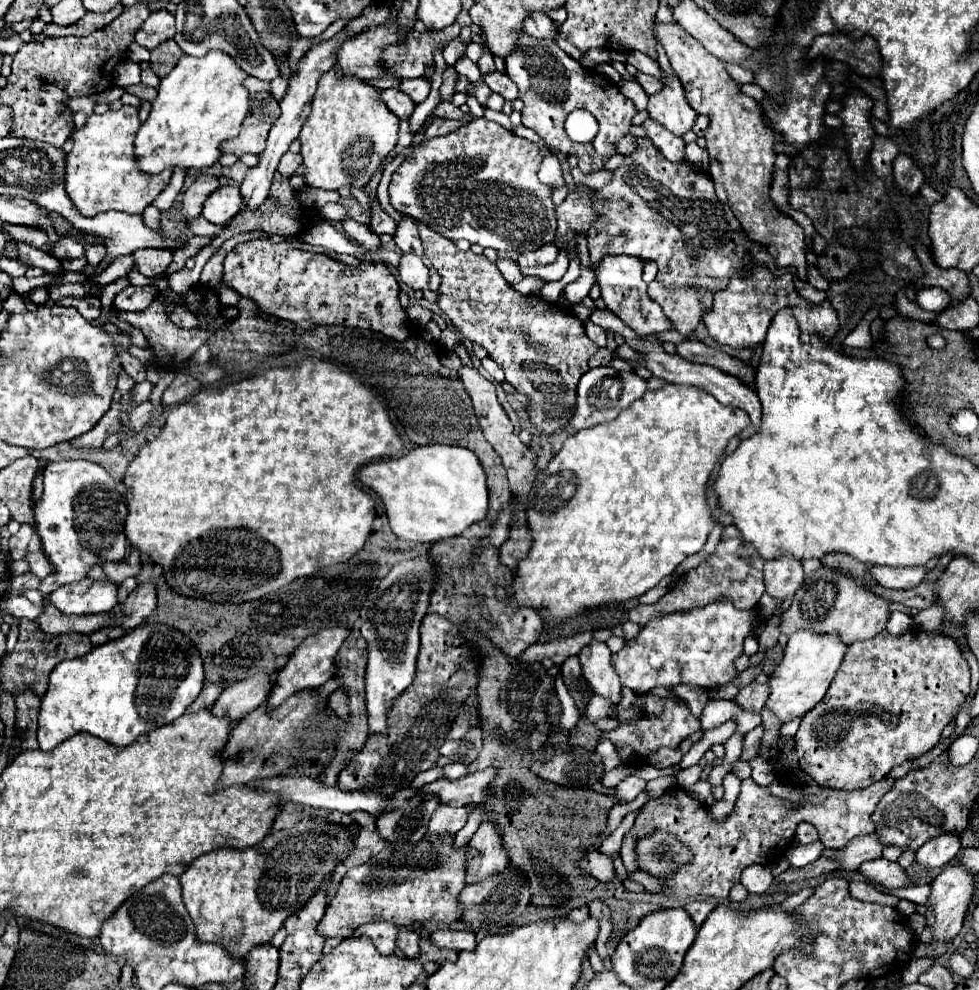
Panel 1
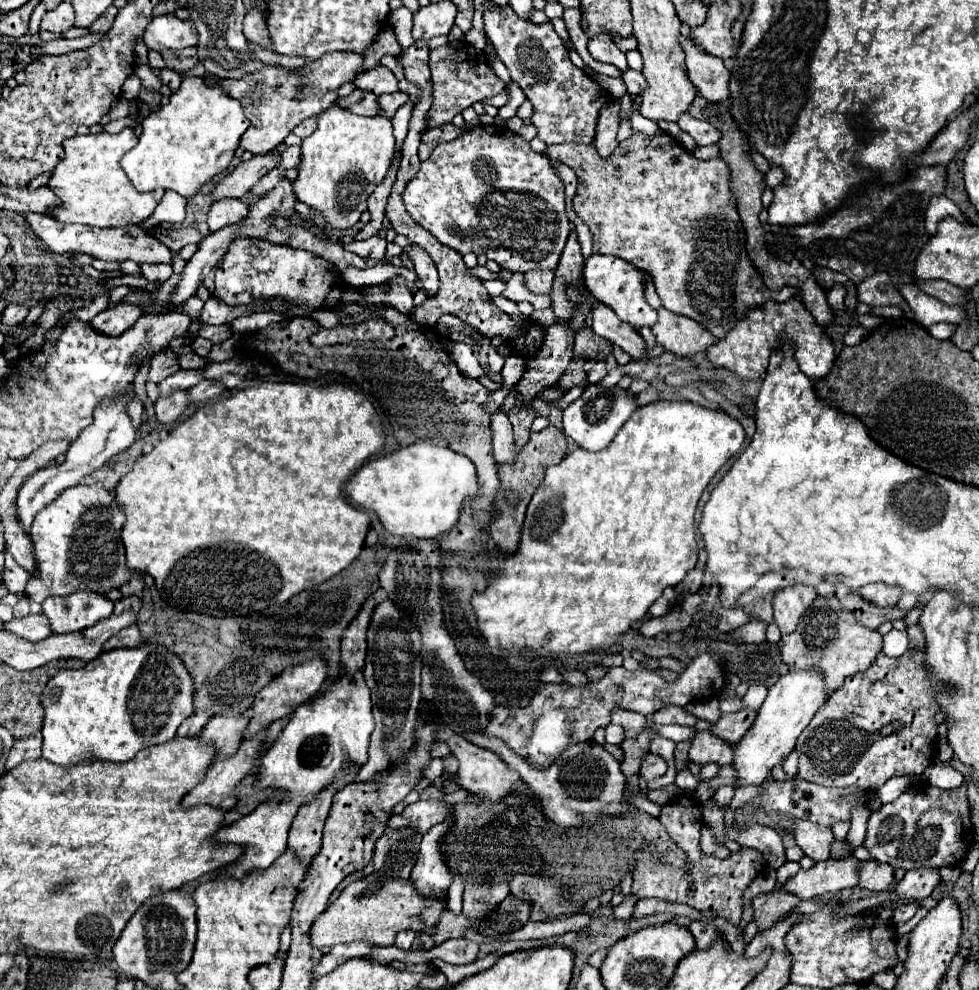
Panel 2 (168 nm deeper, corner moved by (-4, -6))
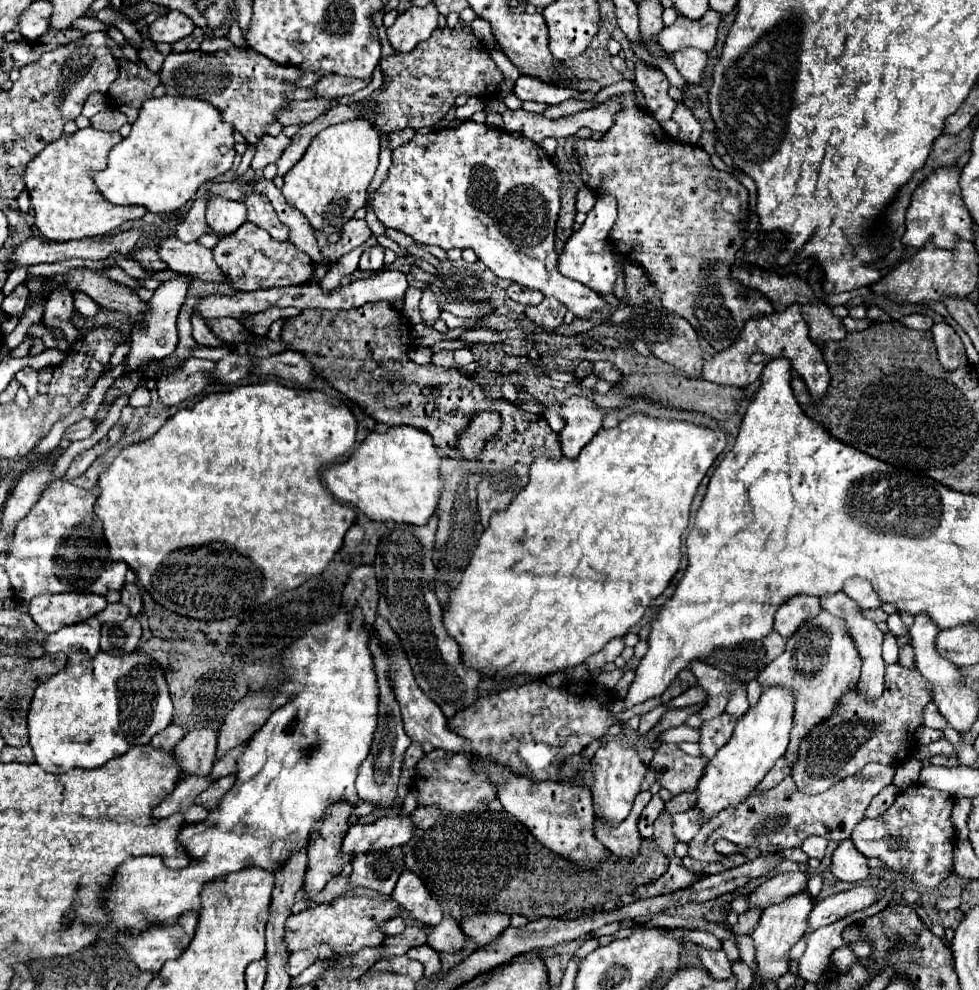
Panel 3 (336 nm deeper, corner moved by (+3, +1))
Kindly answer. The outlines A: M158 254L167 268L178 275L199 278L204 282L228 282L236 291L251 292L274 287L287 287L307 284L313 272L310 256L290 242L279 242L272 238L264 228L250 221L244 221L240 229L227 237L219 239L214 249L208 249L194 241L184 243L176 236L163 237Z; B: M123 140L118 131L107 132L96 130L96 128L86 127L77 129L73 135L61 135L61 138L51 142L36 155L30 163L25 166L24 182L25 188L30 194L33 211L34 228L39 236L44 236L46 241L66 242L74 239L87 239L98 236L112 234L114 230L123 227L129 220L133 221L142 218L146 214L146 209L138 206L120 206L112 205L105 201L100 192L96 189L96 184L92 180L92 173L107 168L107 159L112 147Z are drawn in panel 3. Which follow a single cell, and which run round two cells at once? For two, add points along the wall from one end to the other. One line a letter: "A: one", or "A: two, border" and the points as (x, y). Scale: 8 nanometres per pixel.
A: two, border (212, 249), (215, 263), (222, 270), (227, 280)
B: one

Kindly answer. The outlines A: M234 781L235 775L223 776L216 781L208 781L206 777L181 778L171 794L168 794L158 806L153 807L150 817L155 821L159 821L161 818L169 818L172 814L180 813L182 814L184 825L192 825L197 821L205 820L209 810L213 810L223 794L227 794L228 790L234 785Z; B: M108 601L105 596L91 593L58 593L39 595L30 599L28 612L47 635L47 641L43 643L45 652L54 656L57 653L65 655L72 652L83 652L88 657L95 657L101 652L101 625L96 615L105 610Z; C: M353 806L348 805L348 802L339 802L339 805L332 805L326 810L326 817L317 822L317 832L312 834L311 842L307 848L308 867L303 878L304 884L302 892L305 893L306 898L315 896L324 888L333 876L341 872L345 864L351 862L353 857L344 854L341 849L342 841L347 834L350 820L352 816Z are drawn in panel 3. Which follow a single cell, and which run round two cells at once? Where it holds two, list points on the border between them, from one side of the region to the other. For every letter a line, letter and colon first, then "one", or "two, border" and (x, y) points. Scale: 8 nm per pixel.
A: two, border (212, 781), (194, 799), (197, 804), (203, 805), (208, 810)
B: two, border (95, 616), (92, 615), (86, 620), (72, 625), (64, 625), (47, 635)
C: one

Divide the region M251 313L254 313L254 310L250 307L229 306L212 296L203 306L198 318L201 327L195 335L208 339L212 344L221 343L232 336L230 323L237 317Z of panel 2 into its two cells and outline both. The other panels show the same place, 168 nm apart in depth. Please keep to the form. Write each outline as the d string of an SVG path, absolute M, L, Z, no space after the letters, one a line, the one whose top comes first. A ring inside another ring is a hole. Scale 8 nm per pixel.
M210 297L203 306L198 321L209 325L226 325L241 317L254 313L254 310L247 306L229 306L223 304L215 297Z
M201 323L201 327L199 327L199 330L195 335L208 339L212 344L218 344L229 339L229 337L232 336L232 330L230 324L209 325Z

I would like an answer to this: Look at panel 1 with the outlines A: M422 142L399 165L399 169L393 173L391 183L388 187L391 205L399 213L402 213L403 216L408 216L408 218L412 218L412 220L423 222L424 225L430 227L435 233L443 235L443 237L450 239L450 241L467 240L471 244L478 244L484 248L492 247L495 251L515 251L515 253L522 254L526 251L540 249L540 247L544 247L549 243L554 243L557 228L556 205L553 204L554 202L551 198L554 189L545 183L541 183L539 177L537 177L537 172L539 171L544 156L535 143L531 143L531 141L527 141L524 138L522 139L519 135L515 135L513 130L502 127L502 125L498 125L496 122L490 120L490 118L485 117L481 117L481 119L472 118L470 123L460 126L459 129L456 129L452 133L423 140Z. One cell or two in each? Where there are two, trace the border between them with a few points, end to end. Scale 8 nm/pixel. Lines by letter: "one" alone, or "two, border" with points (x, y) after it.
A: one

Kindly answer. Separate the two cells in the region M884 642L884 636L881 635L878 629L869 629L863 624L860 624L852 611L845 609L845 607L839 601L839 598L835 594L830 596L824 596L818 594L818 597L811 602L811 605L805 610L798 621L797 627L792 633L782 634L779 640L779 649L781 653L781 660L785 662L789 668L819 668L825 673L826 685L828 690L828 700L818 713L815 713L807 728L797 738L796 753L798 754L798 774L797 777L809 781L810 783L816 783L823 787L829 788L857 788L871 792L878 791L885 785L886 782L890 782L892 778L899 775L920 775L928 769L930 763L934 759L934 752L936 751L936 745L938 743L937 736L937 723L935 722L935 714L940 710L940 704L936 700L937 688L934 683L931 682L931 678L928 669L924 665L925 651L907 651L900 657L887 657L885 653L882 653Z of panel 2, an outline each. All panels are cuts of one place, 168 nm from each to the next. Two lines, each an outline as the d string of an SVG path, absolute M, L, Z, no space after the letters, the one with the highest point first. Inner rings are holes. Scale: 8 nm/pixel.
M835 594L818 597L811 602L792 633L782 634L779 640L781 660L789 668L819 668L825 673L828 694L839 689L843 680L867 670L882 652L884 636L878 629L860 624L852 611L845 609Z
M910 650L894 658L880 652L870 668L845 678L797 738L797 777L823 787L857 788L873 792L896 776L921 776L935 760L934 752L938 743L935 714L940 710L936 700L938 690L931 682L924 660L924 650Z

